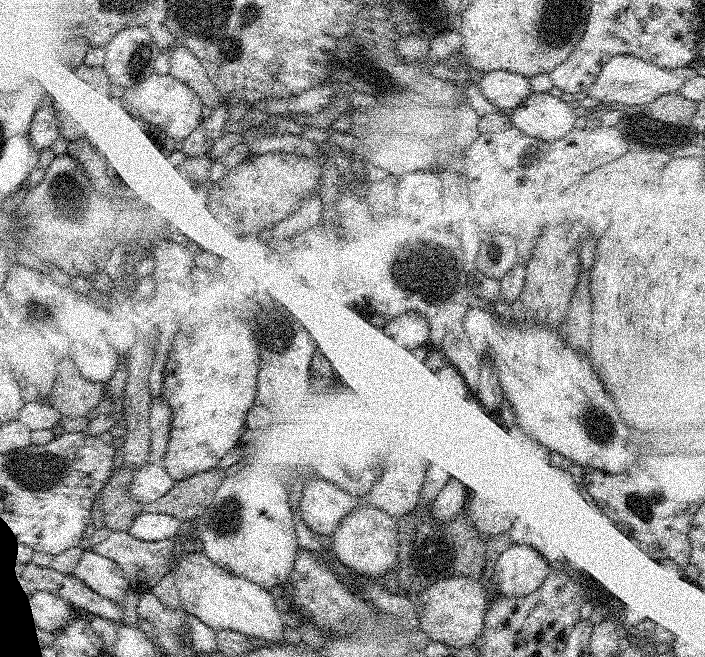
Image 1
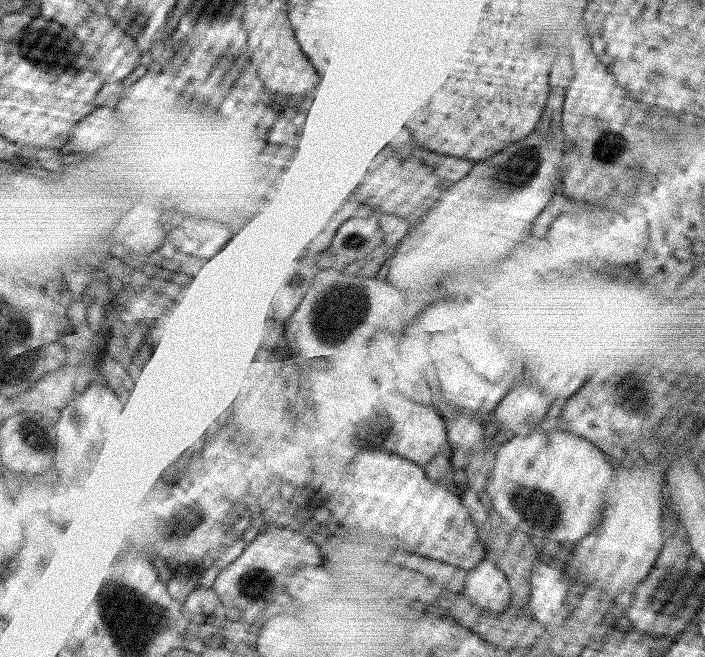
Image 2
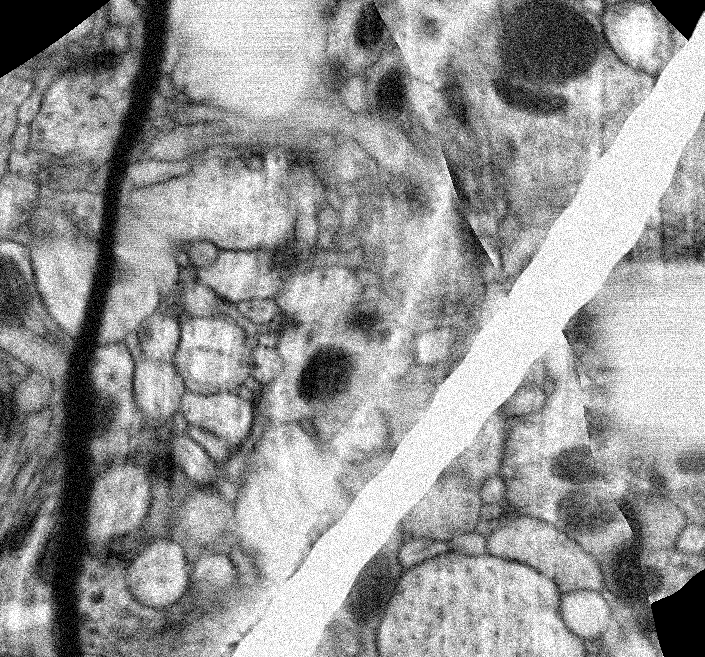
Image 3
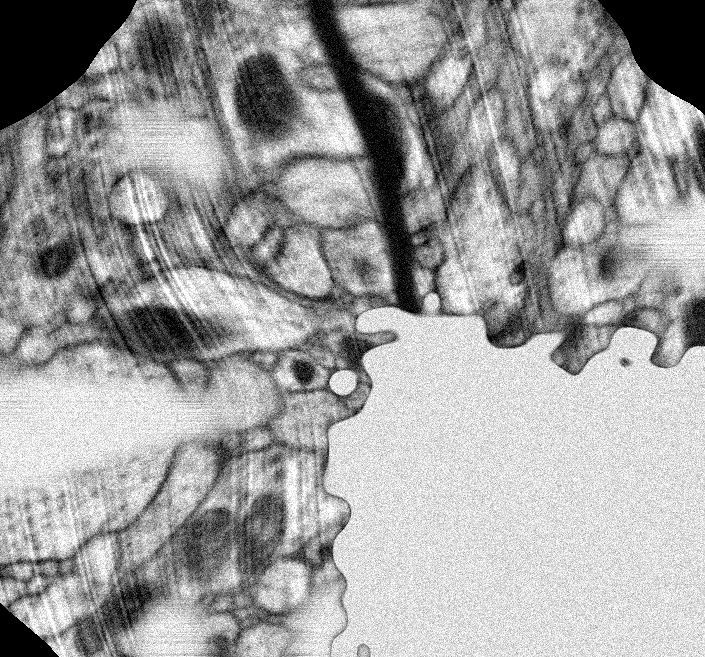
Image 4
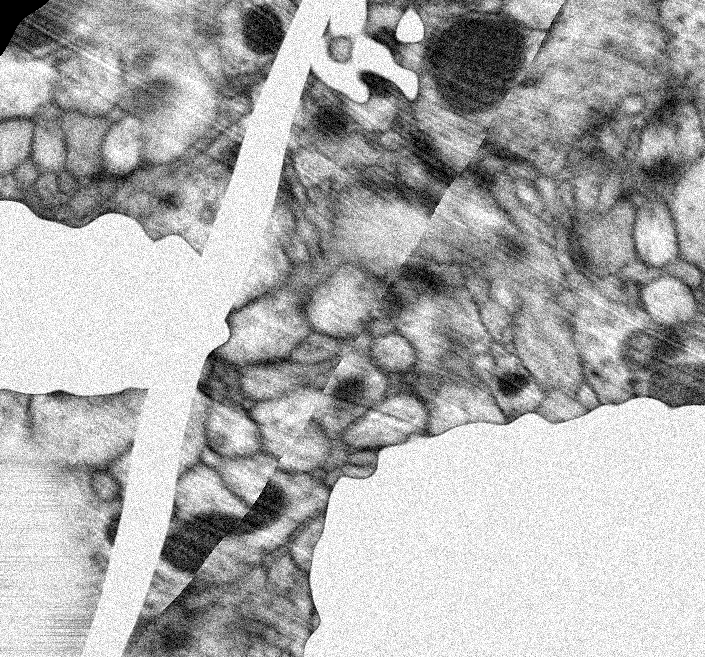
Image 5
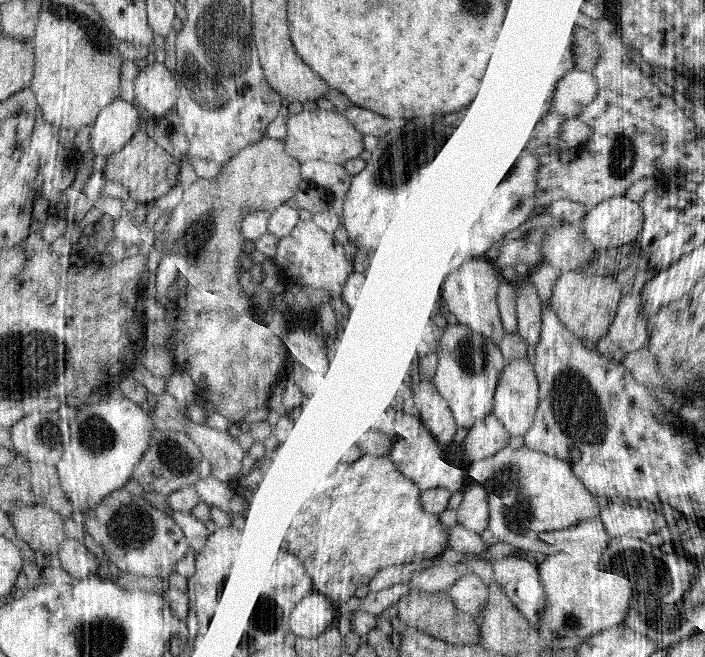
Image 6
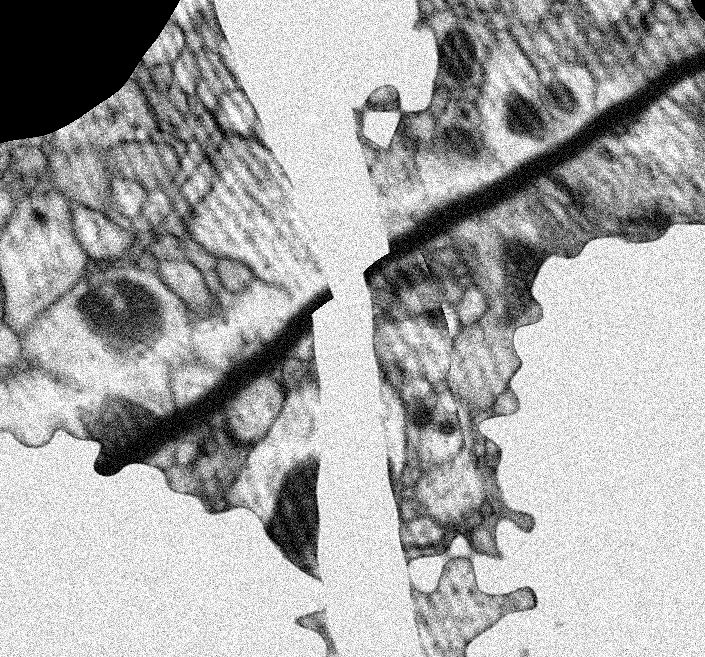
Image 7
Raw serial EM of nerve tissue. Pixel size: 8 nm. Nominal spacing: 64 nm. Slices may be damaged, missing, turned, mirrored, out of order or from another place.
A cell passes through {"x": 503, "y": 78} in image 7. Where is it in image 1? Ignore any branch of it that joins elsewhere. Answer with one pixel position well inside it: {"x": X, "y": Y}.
{"x": 162, "y": 100}

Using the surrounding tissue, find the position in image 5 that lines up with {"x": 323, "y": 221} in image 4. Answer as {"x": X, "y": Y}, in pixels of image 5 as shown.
{"x": 321, "y": 436}

